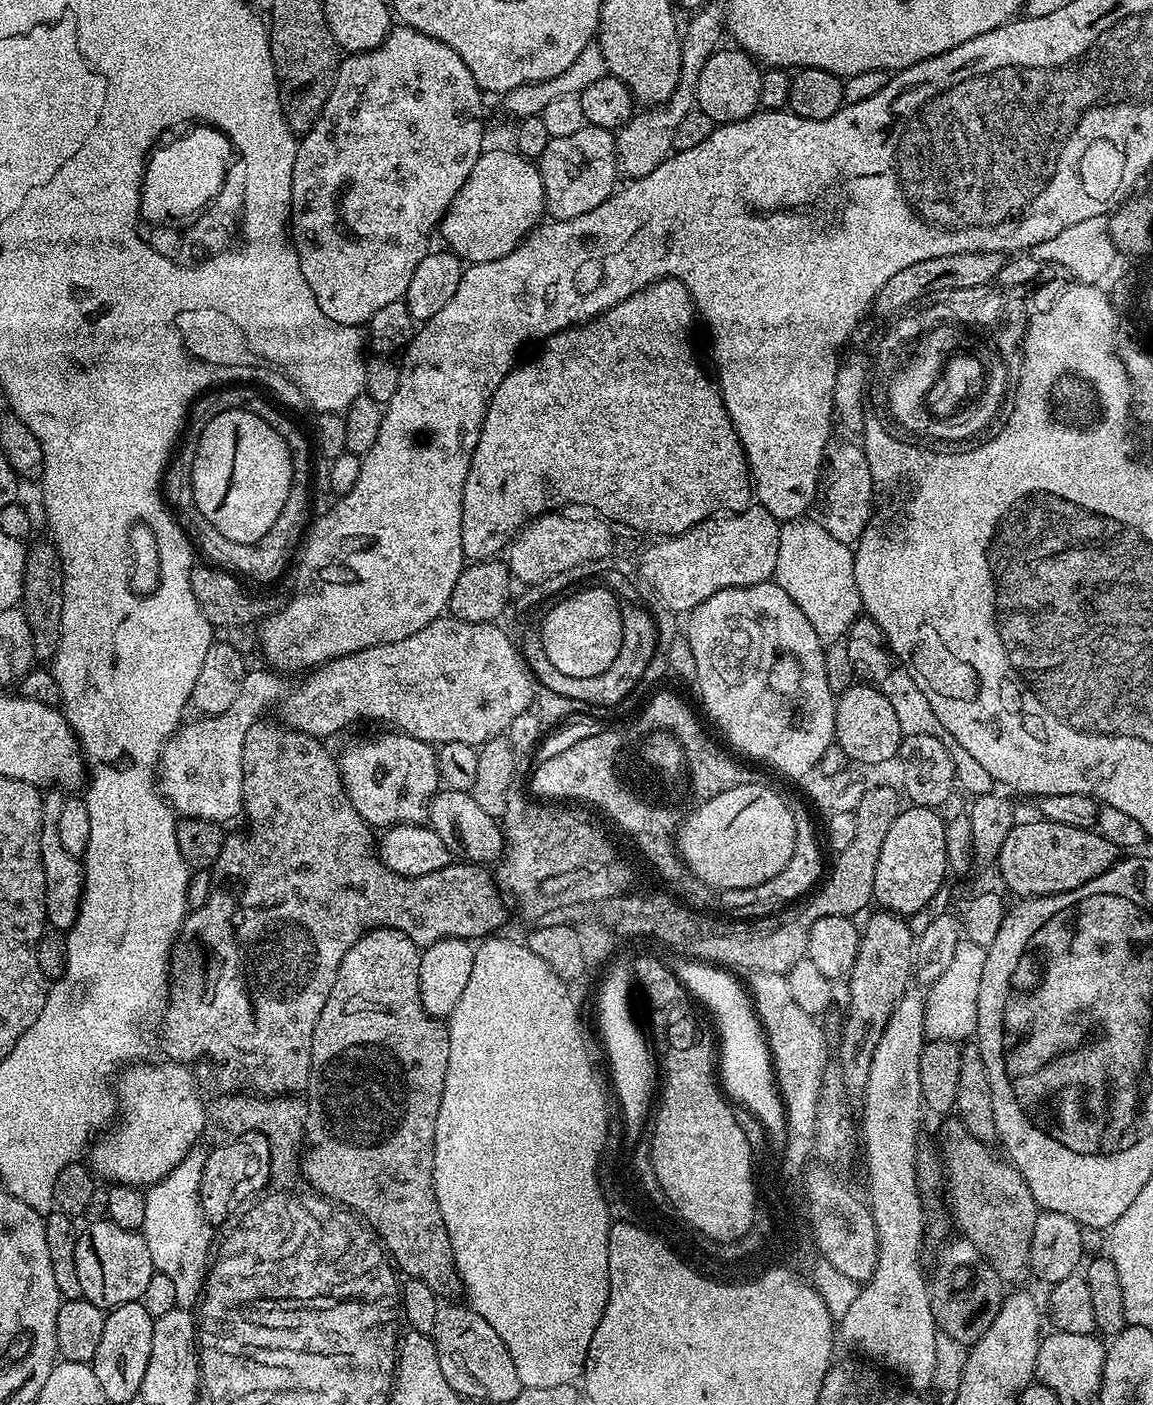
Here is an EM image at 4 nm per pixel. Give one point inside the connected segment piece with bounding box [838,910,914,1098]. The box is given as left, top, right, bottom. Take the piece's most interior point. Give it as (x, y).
(884, 964)

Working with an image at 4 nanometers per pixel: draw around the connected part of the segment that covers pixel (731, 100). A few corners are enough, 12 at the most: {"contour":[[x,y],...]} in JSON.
{"contour":[[739,47],[706,58],[695,107],[716,126],[761,107],[757,61]]}

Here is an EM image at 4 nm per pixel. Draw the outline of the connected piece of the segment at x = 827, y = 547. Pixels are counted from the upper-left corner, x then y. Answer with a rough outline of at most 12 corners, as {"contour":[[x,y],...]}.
{"contour":[[819,519],[781,527],[774,580],[821,638],[862,616],[853,549]]}

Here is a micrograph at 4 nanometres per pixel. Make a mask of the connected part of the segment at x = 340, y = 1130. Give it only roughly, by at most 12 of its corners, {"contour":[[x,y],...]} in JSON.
{"contour":[[393,928],[342,958],[312,1043],[303,1179],[437,1297],[450,1062]]}

